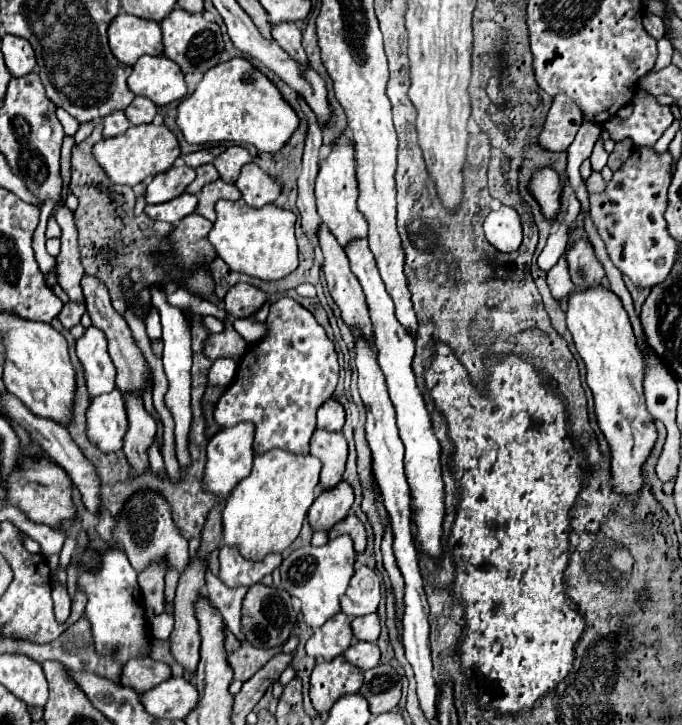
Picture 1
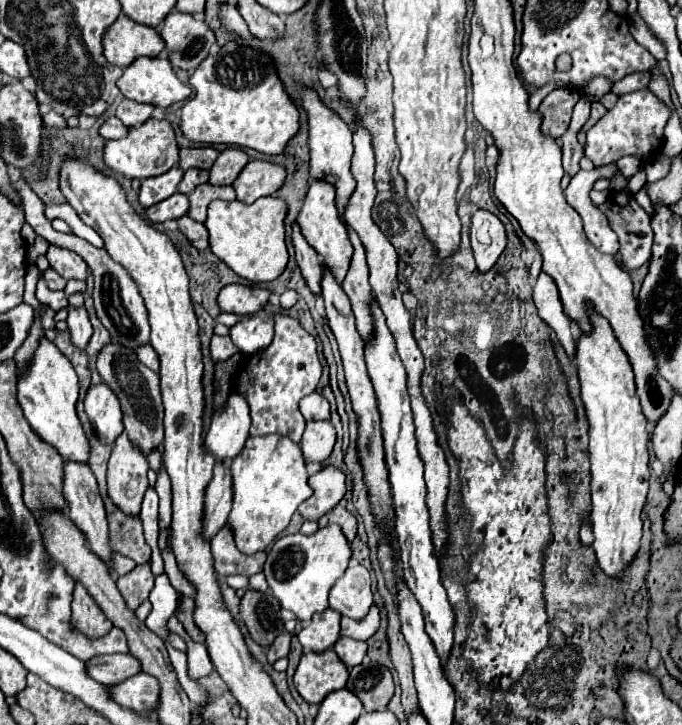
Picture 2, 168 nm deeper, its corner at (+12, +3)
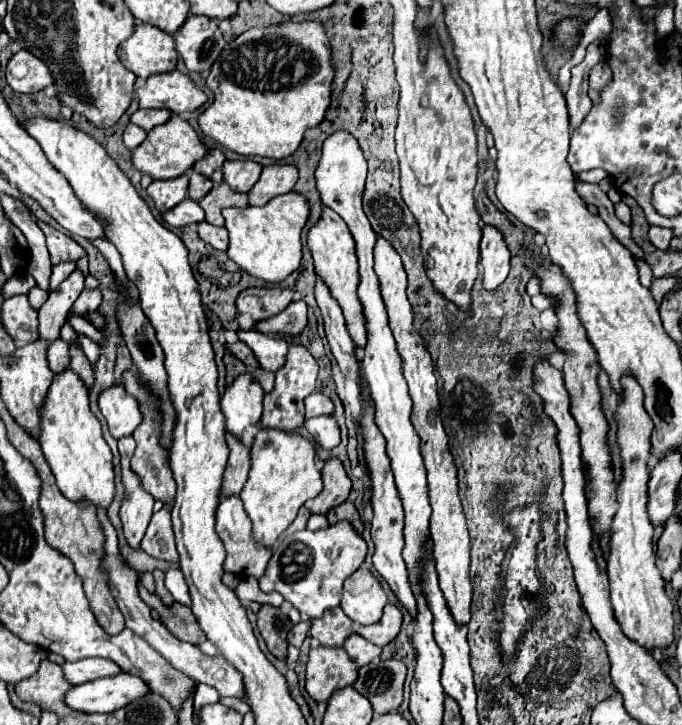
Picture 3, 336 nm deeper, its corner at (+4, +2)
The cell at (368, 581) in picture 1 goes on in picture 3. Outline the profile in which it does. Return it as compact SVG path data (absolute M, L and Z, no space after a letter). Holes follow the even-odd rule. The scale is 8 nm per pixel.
M360 567L346 583L340 599L340 609L358 625L372 625L380 621L386 605L386 593L380 581L368 567Z

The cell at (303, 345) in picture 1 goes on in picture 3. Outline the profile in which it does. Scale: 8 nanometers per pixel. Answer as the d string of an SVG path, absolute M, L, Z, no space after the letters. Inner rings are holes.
M292 343L286 355L286 363L276 371L274 389L264 395L264 415L262 427L266 429L280 429L294 433L304 425L304 399L314 393L318 379L318 361L312 357L308 347L302 343Z

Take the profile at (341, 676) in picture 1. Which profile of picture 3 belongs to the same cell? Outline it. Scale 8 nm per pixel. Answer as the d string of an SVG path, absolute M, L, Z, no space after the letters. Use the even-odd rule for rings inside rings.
M316 647L310 651L306 667L306 691L312 699L328 701L334 691L352 685L356 677L358 667L350 661L348 653L342 647Z

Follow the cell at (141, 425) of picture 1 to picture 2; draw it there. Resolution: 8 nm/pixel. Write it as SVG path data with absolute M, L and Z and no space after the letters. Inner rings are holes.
M122 432L108 460L108 496L128 516L140 514L144 492L148 490L148 460Z

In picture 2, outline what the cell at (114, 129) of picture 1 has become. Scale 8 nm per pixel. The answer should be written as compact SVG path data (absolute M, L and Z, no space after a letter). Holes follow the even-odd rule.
M110 116L110 118L104 122L104 126L100 128L100 136L106 138L106 140L120 140L120 138L124 138L126 134L128 134L128 126L122 124L116 116Z

